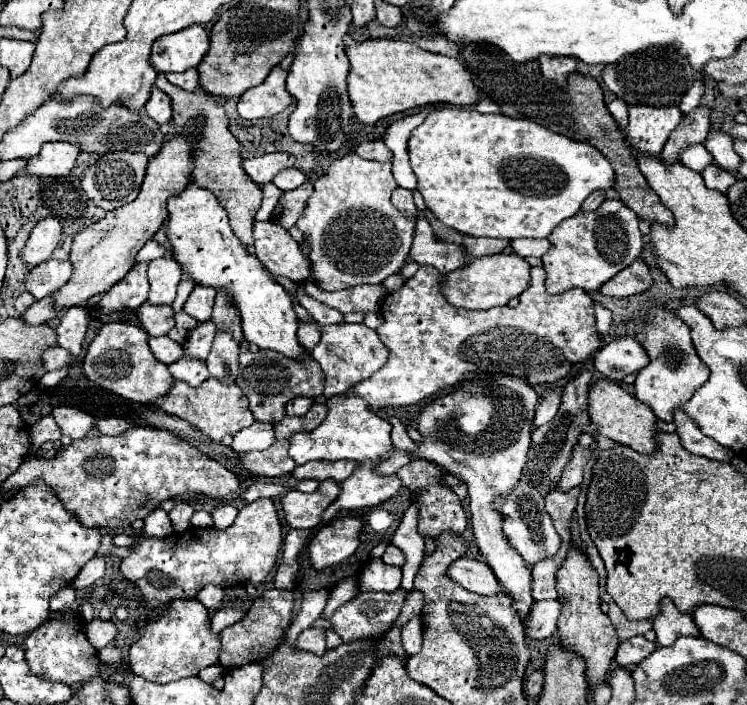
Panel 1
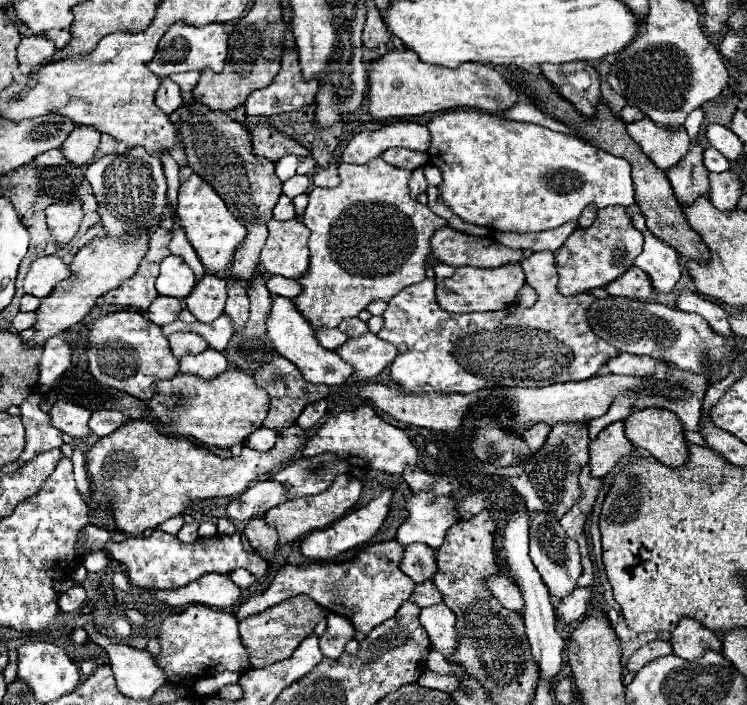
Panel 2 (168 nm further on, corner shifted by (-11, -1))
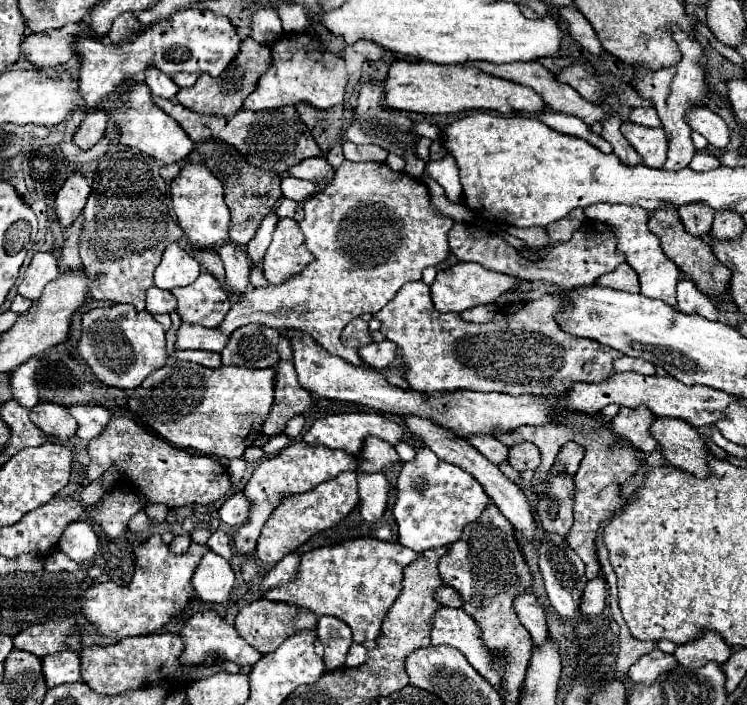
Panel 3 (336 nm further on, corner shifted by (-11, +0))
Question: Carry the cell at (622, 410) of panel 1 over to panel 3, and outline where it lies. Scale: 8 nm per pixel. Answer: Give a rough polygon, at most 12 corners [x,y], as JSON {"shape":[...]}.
{"shape":[[661,417],[651,435],[673,467],[709,477],[709,449],[693,425]]}

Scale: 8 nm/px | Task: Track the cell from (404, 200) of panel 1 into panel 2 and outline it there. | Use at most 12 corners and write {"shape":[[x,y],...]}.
{"shape":[[417,168],[409,180],[411,198],[417,198],[427,190],[423,170]]}

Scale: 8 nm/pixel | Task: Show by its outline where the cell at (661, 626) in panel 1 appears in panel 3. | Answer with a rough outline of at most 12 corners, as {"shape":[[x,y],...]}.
{"shape":[[717,633],[679,645],[673,655],[683,667],[709,661],[723,665],[731,647]]}

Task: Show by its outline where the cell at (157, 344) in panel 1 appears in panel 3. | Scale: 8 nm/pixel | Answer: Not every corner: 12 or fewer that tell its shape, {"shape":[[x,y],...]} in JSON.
{"shape":[[183,323],[177,349],[221,353],[229,337],[221,329]]}

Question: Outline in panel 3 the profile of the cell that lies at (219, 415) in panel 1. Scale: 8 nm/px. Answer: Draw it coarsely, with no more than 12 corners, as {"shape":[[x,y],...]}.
{"shape":[[177,361],[129,409],[159,437],[225,459],[261,435],[275,367]]}

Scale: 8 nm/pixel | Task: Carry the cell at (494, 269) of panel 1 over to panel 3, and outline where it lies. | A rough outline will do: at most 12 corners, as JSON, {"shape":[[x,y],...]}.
{"shape":[[479,263],[437,273],[431,299],[441,313],[495,303],[515,277]]}

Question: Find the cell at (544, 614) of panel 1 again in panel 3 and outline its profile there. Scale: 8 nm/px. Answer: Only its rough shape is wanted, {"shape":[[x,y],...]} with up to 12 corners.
{"shape":[[595,577],[583,591],[583,613],[599,615],[605,609],[607,583]]}

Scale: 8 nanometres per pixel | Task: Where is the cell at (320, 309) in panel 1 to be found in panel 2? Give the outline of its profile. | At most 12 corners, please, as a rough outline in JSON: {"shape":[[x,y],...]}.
{"shape":[[345,318],[337,328],[349,338],[369,332],[359,318]]}

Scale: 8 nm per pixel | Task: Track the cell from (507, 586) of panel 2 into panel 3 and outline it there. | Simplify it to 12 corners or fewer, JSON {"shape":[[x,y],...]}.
{"shape":[[535,595],[515,599],[515,611],[535,645],[549,639],[545,611]]}

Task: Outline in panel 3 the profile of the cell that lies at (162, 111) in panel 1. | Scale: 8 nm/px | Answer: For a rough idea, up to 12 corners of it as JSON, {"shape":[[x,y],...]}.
{"shape":[[155,67],[145,71],[153,95],[173,99],[179,87]]}

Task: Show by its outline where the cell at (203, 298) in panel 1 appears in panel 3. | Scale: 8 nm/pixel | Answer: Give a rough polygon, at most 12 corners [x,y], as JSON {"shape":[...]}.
{"shape":[[209,273],[175,287],[181,321],[217,327],[231,309]]}

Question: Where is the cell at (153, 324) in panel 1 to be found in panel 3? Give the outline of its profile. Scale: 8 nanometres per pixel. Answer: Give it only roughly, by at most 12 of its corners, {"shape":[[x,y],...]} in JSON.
{"shape":[[155,285],[147,289],[149,313],[175,311],[171,291]]}

